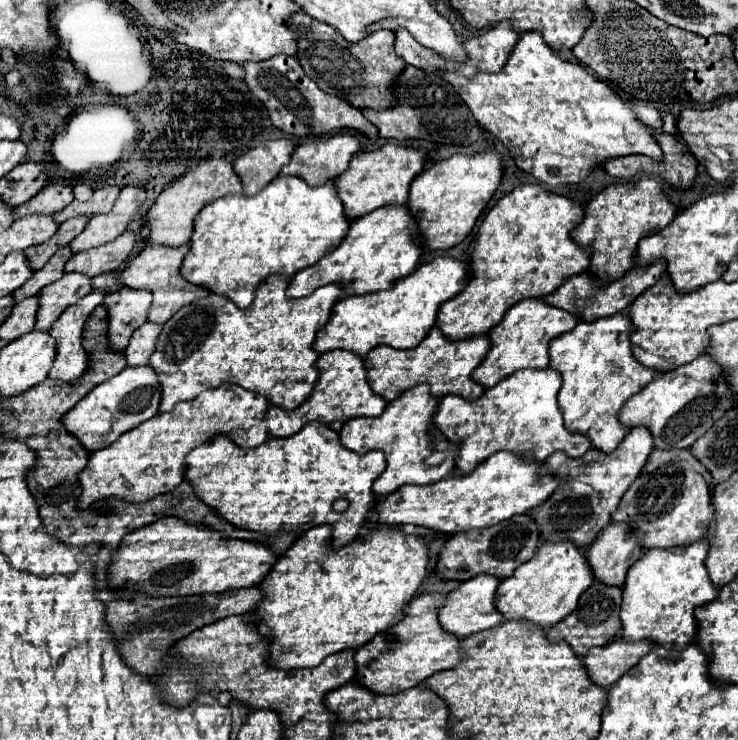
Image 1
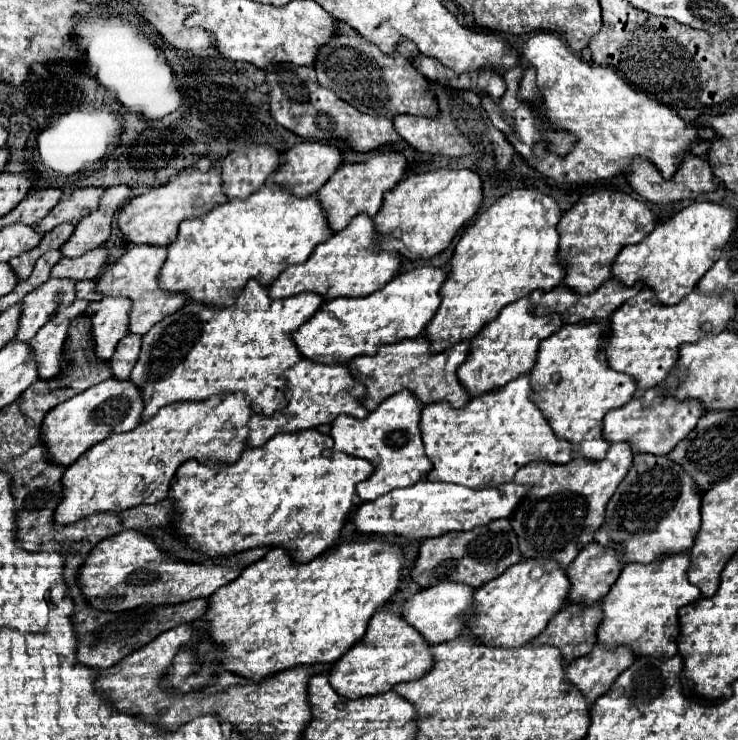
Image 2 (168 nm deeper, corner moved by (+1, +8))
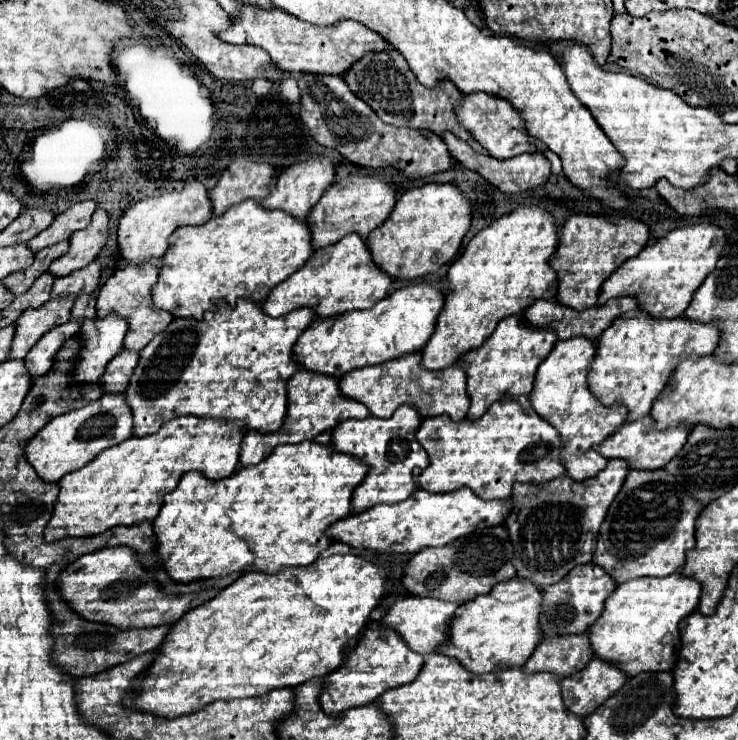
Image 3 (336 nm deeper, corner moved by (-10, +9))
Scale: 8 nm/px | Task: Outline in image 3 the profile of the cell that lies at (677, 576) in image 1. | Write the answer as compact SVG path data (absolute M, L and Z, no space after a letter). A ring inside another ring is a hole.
M680 572L670 574L668 578L634 578L624 584L618 584L616 590L608 596L604 612L588 630L594 656L604 662L612 662L628 676L636 676L640 672L670 672L676 664L680 650L678 622L698 608L698 600L700 584L692 578L684 578Z

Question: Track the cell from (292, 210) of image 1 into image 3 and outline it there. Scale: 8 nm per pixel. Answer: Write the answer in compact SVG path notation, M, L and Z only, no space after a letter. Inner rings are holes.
M244 200L240 204L230 206L222 216L210 218L200 226L182 226L170 236L170 248L162 256L158 282L152 288L152 304L158 310L170 312L174 318L194 318L200 320L206 310L214 310L216 300L226 300L230 306L236 304L238 298L252 300L256 304L264 302L268 292L284 282L290 274L304 266L304 262L312 256L310 246L310 228L306 222L288 216L286 212L266 210L262 204L254 200Z

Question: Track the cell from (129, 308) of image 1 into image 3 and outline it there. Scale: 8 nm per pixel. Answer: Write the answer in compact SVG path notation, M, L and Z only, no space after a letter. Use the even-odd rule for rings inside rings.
M110 314L102 320L96 318L94 328L90 328L90 320L82 322L80 334L84 340L74 368L74 380L78 384L92 384L100 380L106 364L122 350L126 330L128 322L116 314Z

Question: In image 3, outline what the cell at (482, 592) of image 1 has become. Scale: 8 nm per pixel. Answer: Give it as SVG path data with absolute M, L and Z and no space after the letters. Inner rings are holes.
M408 596L408 598L398 600L388 610L388 614L382 618L380 624L384 624L384 628L392 628L394 632L400 632L402 640L414 652L430 654L430 652L434 652L446 640L452 614L454 614L454 610L458 606L460 606L458 602L446 602L446 600L436 600L436 598L412 598L412 596Z

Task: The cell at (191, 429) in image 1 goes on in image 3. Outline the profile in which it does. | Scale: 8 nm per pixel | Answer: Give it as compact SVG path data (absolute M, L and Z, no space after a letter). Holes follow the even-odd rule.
M180 416L180 418L166 422L152 436L130 438L124 444L118 444L100 452L84 468L60 478L58 482L60 496L52 512L52 520L44 528L44 542L56 542L66 536L86 538L86 536L96 536L116 526L132 526L132 524L140 524L146 520L154 520L162 508L162 502L160 502L162 496L166 492L172 492L178 486L182 474L196 470L204 474L208 480L230 476L238 466L238 448L240 448L242 438L244 438L244 432L230 422L206 420L206 418L196 418L196 416Z

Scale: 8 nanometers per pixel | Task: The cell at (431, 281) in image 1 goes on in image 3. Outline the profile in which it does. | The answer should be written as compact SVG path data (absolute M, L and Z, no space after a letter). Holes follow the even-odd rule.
M426 282L408 284L388 294L368 310L346 312L334 318L316 318L306 332L302 332L300 340L296 340L292 356L296 356L296 362L304 370L342 378L356 368L376 366L412 352L420 352L434 332L442 306L444 294L438 288Z

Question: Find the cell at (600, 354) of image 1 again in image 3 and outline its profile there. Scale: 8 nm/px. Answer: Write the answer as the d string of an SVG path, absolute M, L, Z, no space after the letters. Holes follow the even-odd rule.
M576 336L572 340L558 340L546 360L538 366L534 390L530 392L530 404L534 398L536 414L558 430L562 440L560 460L566 468L566 474L574 480L588 480L606 468L608 460L600 456L594 446L602 444L608 436L612 436L612 432L616 432L616 428L620 428L620 424L624 424L626 420L624 406L620 408L620 404L614 404L612 408L606 408L588 390L586 376L594 354L594 342L584 336Z

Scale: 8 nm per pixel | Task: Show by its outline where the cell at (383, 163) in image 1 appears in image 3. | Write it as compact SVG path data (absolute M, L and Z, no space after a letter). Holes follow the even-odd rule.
M348 176L334 182L306 218L308 226L312 226L312 248L318 250L336 244L352 232L368 238L370 230L378 228L390 216L396 196L396 188L384 176Z

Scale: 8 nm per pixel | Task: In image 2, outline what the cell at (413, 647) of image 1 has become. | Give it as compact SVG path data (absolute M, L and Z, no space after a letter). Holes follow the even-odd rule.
M381 609L371 617L365 637L335 661L333 671L329 671L327 677L337 693L355 699L391 691L397 683L419 679L429 673L429 669L433 669L433 655L425 637L403 619L403 613Z

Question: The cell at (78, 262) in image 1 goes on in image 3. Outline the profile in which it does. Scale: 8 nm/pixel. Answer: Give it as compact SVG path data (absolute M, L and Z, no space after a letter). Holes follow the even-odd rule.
M94 260L82 270L76 270L64 278L56 278L52 286L52 300L64 294L74 294L74 296L92 294L98 286L98 280L100 280L100 264L98 260Z

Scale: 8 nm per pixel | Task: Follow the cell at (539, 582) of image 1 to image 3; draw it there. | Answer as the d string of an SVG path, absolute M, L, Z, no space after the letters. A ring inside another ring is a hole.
M518 578L496 584L492 592L478 596L460 608L456 608L456 620L452 620L452 636L448 636L446 650L436 652L456 658L468 672L484 674L496 668L522 668L540 642L538 616L540 616L542 592L536 584Z

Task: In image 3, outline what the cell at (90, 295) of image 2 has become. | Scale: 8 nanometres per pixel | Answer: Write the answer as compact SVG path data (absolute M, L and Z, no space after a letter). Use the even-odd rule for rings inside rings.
M82 294L80 298L76 298L74 308L70 312L70 320L78 320L78 318L96 318L96 298L94 294Z

